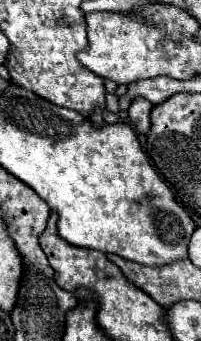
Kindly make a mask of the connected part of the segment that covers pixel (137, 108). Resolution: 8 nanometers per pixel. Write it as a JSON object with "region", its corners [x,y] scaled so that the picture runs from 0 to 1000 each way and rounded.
{"region":[[[706,284],[657,296],[657,308],[637,320],[637,331],[647,331],[637,343],[647,343],[647,355],[657,355],[657,367],[667,367],[667,378],[687,390],[726,396],[746,384],[746,326],[756,326],[756,302],[746,296],[726,296]]]}

